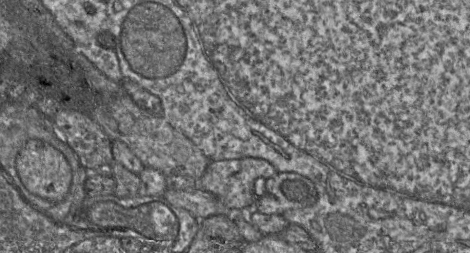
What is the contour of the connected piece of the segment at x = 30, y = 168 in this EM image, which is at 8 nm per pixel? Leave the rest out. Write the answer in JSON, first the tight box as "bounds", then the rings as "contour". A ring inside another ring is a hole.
{"bounds":[16,141,70,202],"contour":[[[44,141],[26,142],[16,157],[16,170],[23,185],[45,200],[60,202],[70,190],[69,162],[62,152]]]}

